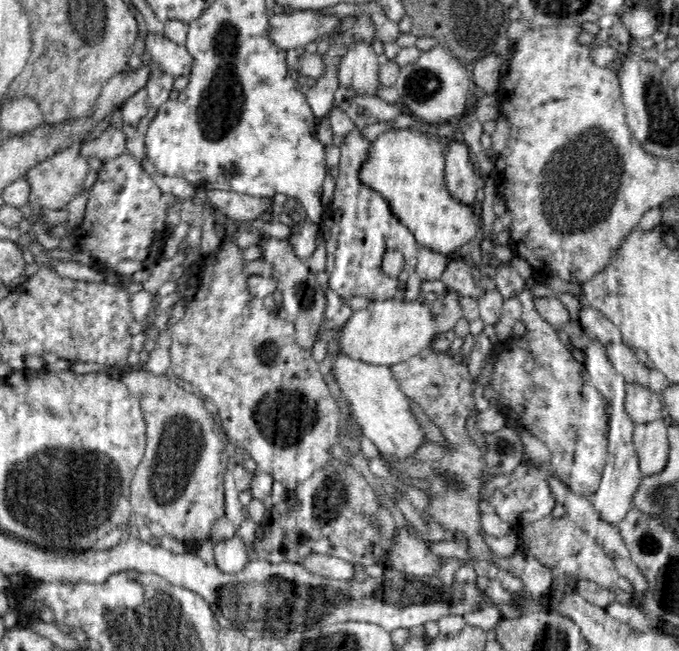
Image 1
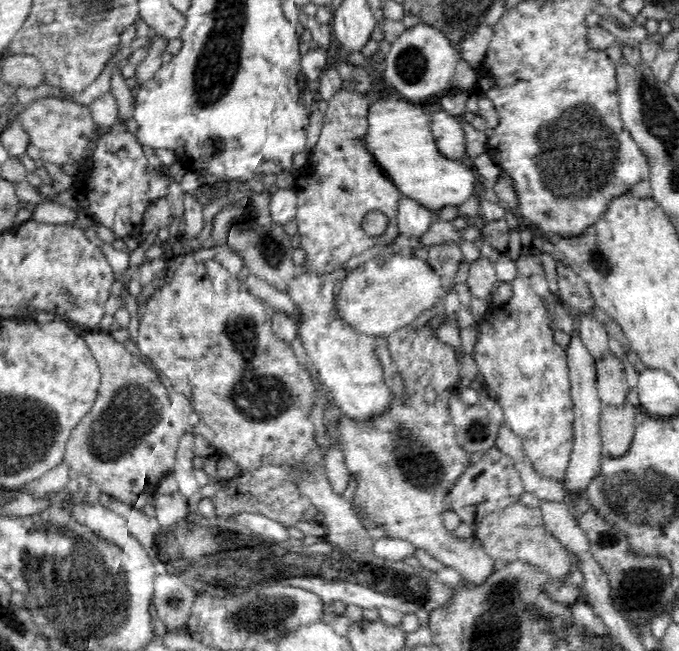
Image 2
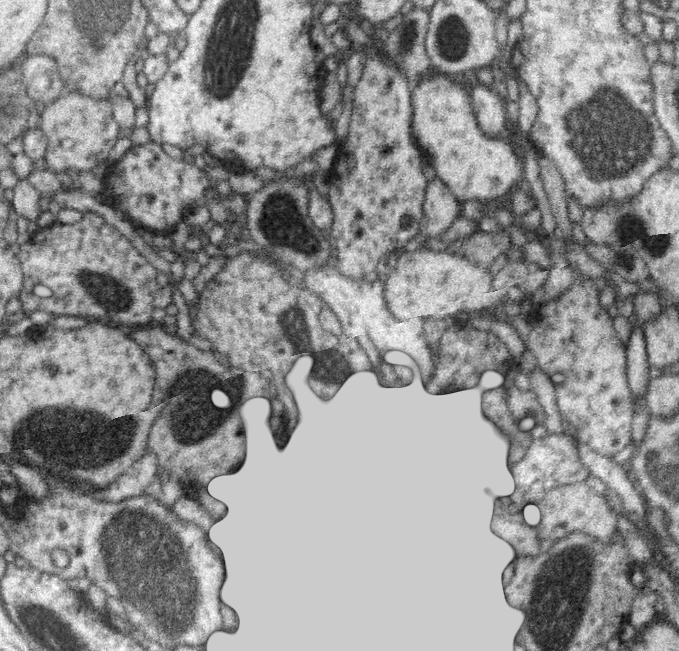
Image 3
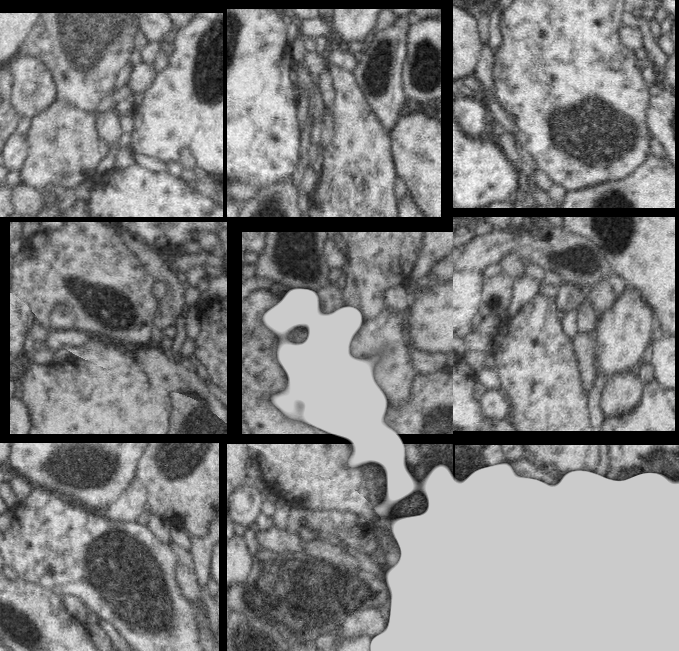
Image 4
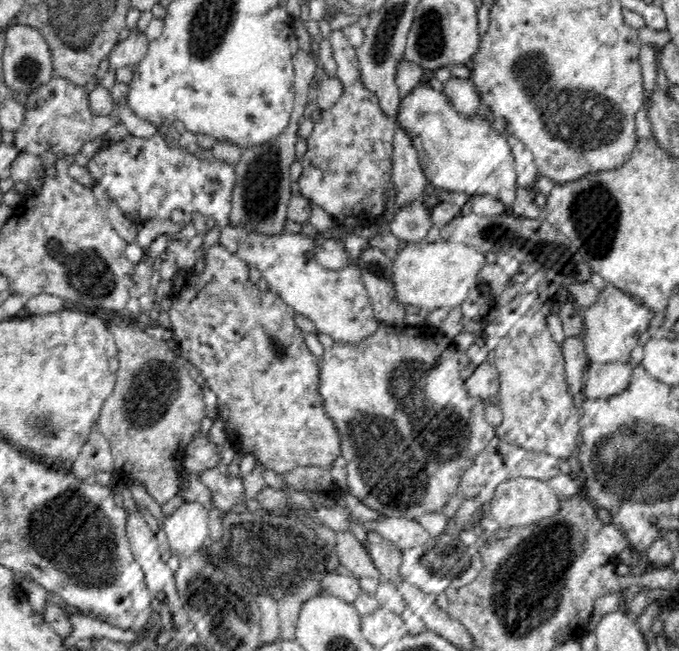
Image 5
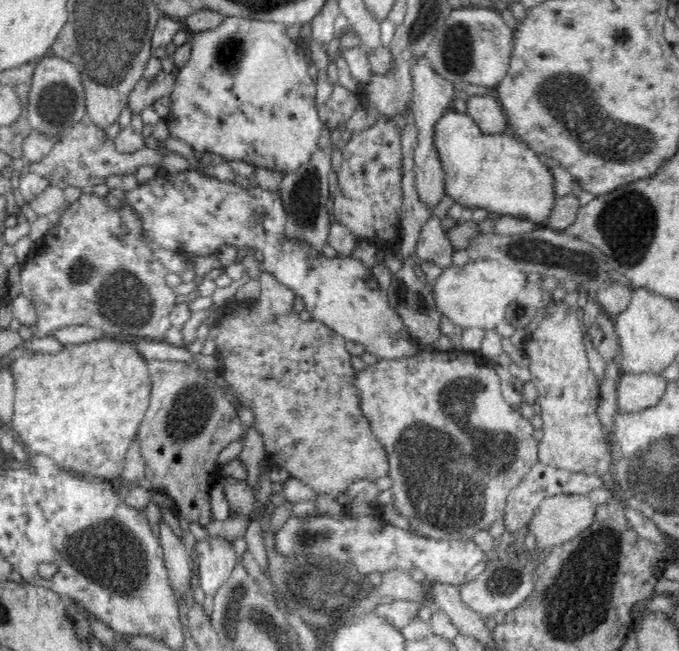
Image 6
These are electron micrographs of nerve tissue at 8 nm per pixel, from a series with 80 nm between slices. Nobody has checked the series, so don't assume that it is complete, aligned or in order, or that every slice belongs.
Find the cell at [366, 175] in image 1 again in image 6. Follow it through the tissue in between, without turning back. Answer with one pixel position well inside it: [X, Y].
[490, 171]

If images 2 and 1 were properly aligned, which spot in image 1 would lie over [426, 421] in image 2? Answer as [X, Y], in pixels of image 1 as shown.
[452, 439]

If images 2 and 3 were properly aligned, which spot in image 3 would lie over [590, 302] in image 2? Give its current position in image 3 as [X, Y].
[646, 279]

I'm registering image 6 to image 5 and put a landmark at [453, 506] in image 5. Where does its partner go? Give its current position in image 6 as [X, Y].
[501, 527]

